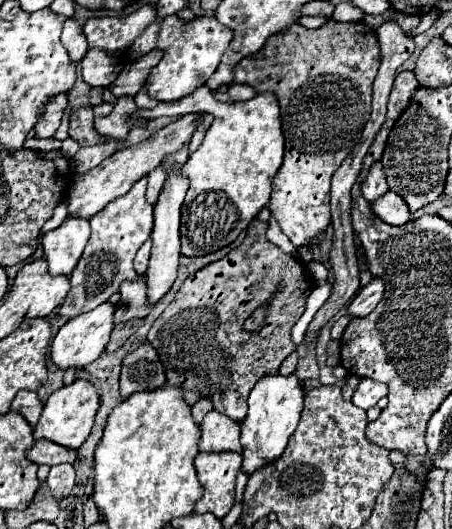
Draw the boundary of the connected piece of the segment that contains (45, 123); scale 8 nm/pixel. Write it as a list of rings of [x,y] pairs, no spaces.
[[[67,94],[53,96],[41,114],[41,120],[35,124],[35,138],[51,138],[61,124],[63,110],[67,106]]]

